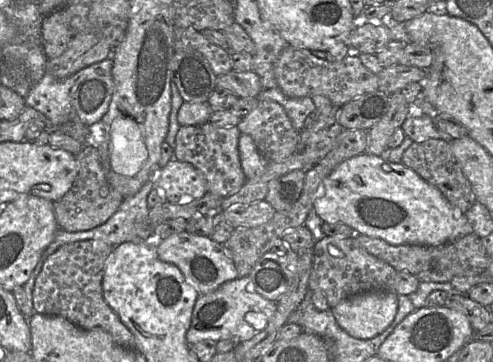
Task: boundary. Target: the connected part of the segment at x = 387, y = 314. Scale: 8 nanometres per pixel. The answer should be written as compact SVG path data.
M371 291L340 301L333 309L339 326L356 339L371 339L382 333L394 320L398 295Z

